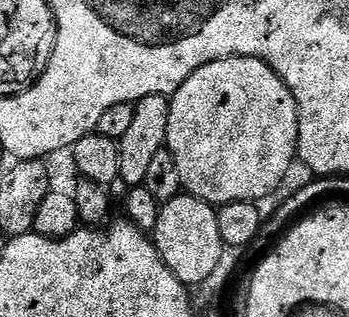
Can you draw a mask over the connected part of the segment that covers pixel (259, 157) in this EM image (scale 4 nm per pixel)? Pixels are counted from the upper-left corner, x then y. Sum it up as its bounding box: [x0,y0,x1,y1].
[165,58,299,208]

